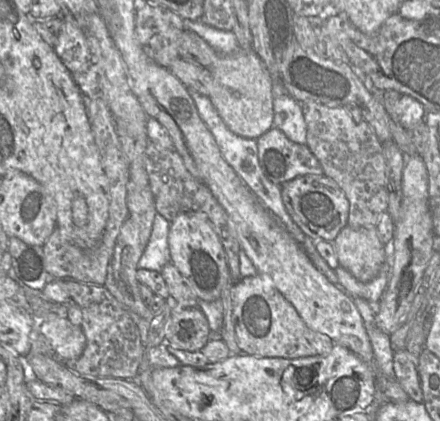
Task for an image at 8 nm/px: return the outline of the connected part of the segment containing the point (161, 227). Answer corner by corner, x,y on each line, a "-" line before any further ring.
157,214
149,242
138,262
140,269
161,272
170,261
168,245
170,221

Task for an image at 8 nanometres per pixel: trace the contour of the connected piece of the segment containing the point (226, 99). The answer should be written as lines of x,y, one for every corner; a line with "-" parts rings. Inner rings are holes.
238,48
231,54
216,52
218,54
216,60
210,67
205,67
213,79
213,87
207,98
231,132
256,141
274,128
273,86
275,80
253,48
248,50

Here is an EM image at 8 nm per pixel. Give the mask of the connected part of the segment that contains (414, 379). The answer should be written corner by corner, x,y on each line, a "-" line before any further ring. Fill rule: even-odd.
406,349
397,350
393,356
394,378
400,383
408,397
423,401
423,392
417,372
417,358

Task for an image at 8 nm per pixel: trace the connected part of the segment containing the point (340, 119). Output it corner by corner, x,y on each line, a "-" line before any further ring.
313,101
301,104
307,128
306,145
320,162
323,174
340,187
349,201
347,226
352,228
376,226
388,208
389,192
384,143
379,140
366,120
356,122
343,106
330,107

